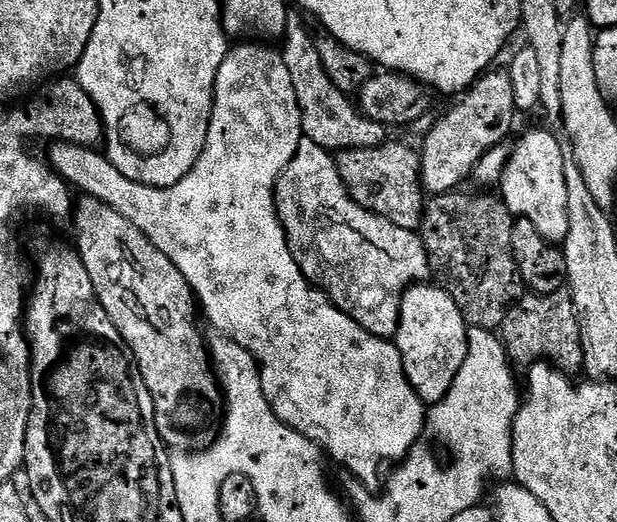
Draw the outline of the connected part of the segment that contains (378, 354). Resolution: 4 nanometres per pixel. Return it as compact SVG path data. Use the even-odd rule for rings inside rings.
M238 43L235 46L235 49L233 46L227 52L224 63L220 63L218 68L216 83L214 84L214 106L210 116L206 146L202 148L198 155L198 162L188 171L188 175L184 175L184 179L180 179L175 185L170 185L166 189L156 189L152 185L141 185L139 181L128 179L128 175L120 175L120 171L116 171L116 167L109 157L103 155L97 148L70 145L67 141L60 141L49 146L48 164L75 190L83 189L81 192L85 196L95 197L97 201L103 201L108 207L120 211L120 215L124 215L124 219L128 219L128 223L132 223L132 227L140 227L140 231L144 231L146 238L164 255L168 255L168 259L172 259L172 263L176 263L180 275L184 275L184 279L194 290L194 296L205 320L207 317L223 333L219 333L223 338L229 339L235 345L244 347L253 355L254 360L263 370L271 369L282 380L282 385L286 388L286 397L294 404L295 411L318 432L319 438L317 437L317 440L320 442L325 456L327 458L330 456L332 460L339 461L340 464L338 465L349 472L357 484L367 490L374 491L383 484L384 472L382 473L382 468L389 461L401 462L410 454L410 450L423 440L422 433L424 437L424 430L428 425L428 409L416 395L416 391L410 385L410 380L406 377L404 363L397 344L385 337L372 335L367 329L360 327L360 323L356 323L356 319L344 315L344 311L340 311L331 303L329 295L324 290L312 285L308 278L302 274L302 268L296 263L292 252L289 251L285 229L281 225L277 215L277 207L274 205L274 194L278 177L292 163L293 156L296 155L297 148L300 147L304 138L301 119L302 108L297 101L296 90L292 85L291 72L288 71L287 64L284 63L281 52L277 48L266 43Z

